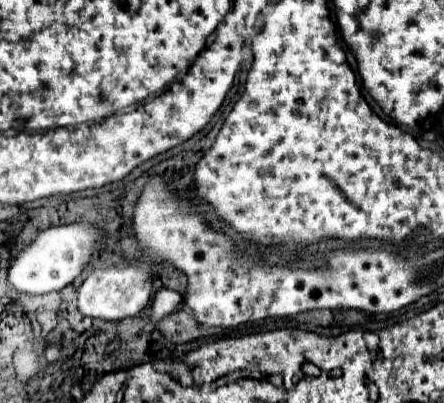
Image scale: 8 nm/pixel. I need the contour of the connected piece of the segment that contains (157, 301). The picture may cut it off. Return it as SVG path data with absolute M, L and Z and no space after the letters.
M158 290L152 302L152 318L154 320L162 320L164 316L172 314L178 310L178 306L182 304L182 296L174 290Z

